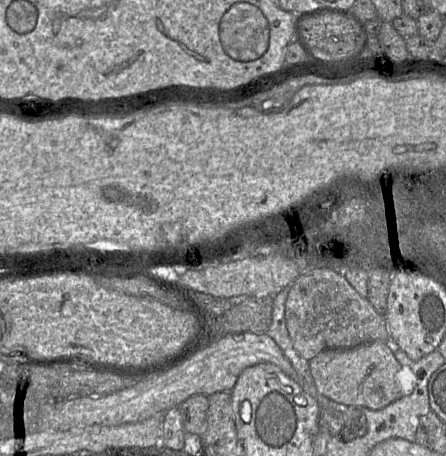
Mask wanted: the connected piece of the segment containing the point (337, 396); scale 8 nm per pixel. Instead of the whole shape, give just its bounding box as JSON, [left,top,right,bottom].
[309,341,399,410]

